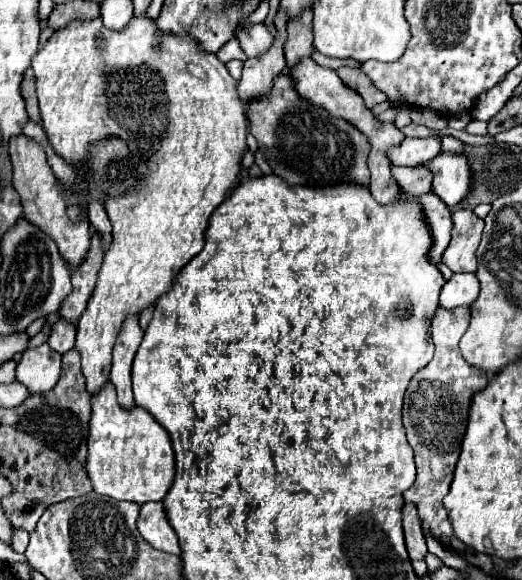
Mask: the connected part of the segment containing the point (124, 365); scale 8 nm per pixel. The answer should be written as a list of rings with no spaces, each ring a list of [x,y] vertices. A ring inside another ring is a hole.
[[[128,316],[124,320],[122,330],[120,330],[116,344],[114,344],[114,360],[112,360],[110,382],[116,386],[120,406],[128,408],[128,410],[134,406],[130,370],[132,370],[134,354],[142,342],[142,336],[144,336],[144,332],[138,326],[138,316]]]

